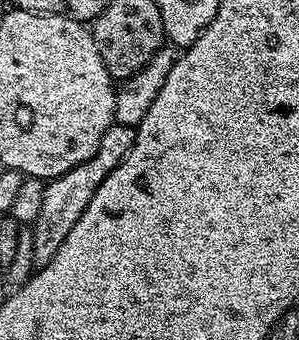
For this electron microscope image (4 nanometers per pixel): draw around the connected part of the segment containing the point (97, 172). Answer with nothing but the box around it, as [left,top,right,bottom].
[31,123,136,266]

